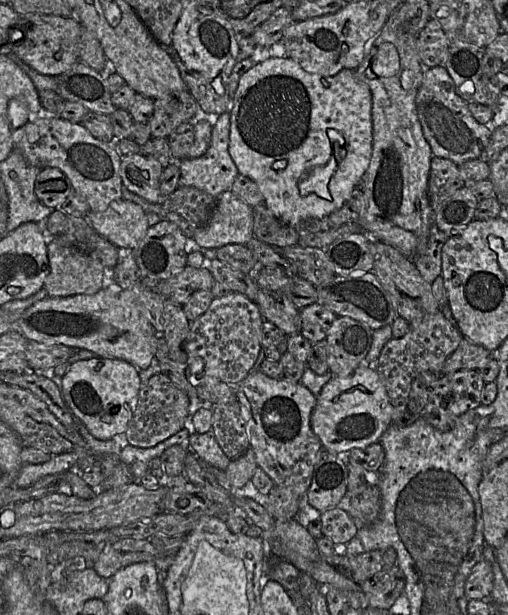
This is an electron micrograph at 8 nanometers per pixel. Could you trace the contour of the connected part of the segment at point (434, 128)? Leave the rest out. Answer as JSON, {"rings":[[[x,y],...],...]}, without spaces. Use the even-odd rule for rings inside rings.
{"rings":[[[444,65],[425,69],[416,96],[416,108],[423,135],[433,156],[449,159],[458,165],[481,157],[492,131],[475,120],[468,109],[468,103],[456,92],[454,81]]]}

